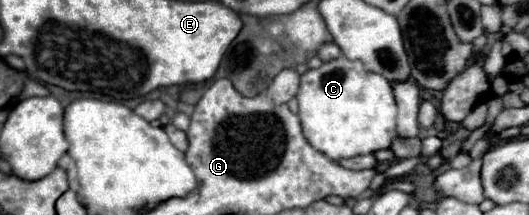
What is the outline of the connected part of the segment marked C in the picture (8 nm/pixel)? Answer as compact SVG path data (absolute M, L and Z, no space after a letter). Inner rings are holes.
M338 57L322 63L318 69L308 69L300 77L296 99L304 137L332 161L388 149L396 139L396 101L392 85L382 75L366 71L360 61Z

